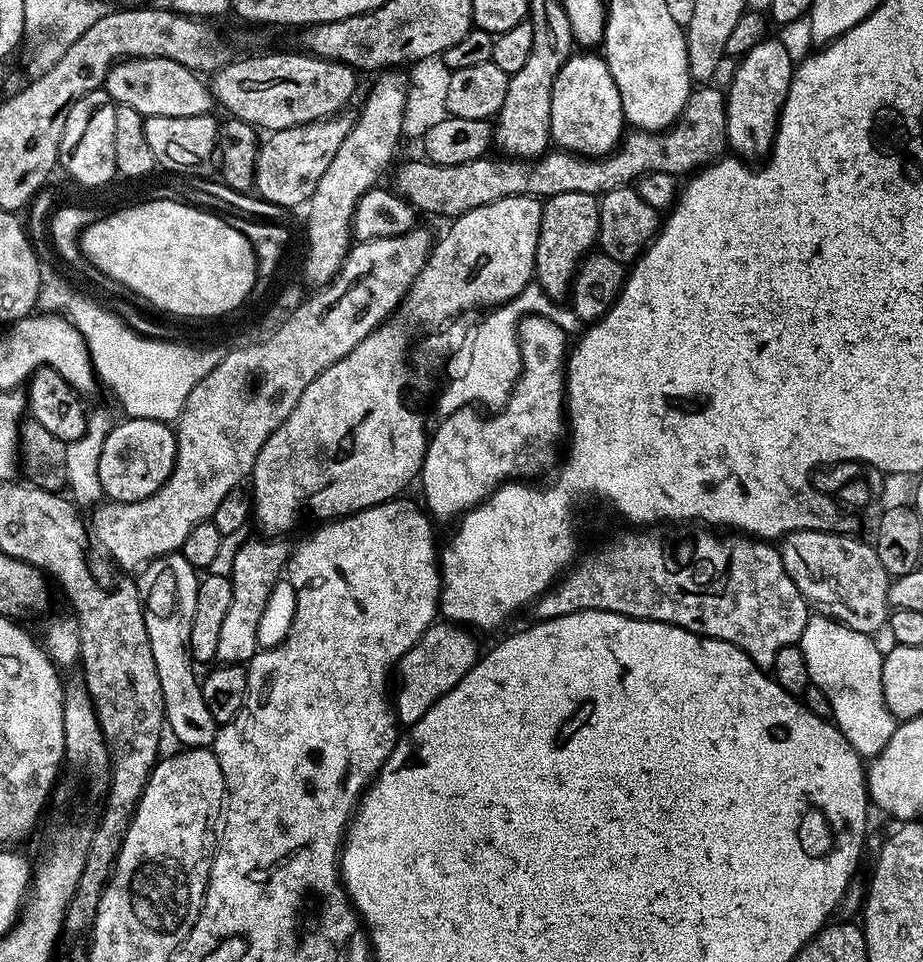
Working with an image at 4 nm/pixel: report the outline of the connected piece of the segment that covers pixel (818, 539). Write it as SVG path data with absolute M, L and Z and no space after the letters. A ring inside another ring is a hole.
M798 530L779 541L782 566L786 566L786 574L798 586L805 600L819 615L837 620L839 624L850 626L859 632L876 634L888 623L890 605L888 602L889 574L883 569L873 545L866 539L855 540L852 534L841 534L838 531Z

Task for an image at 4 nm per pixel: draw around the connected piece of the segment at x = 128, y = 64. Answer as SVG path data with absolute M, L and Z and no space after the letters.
M170 58L121 60L104 80L103 91L113 105L130 106L140 116L158 118L194 118L213 111L214 97L205 77Z

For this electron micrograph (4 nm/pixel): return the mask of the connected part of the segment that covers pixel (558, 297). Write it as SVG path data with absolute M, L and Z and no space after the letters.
M581 192L554 194L543 201L534 280L546 295L557 302L563 301L569 295L581 260L597 247L599 204L597 197Z

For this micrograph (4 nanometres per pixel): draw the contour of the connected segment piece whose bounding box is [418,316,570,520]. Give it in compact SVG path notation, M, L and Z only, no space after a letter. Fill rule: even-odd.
M525 316L520 324L520 349L524 369L520 372L512 396L504 403L504 407L491 414L481 414L472 406L459 408L457 412L443 417L444 421L437 426L436 432L434 428L418 477L418 485L420 484L421 490L424 491L423 503L433 517L441 516L444 520L450 519L451 516L459 518L471 508L484 503L500 485L517 478L536 478L539 472L544 472L552 463L557 463L556 447L559 444L561 447L566 440L564 369L570 344L564 341L564 336L565 329L557 326L553 320L544 316Z

